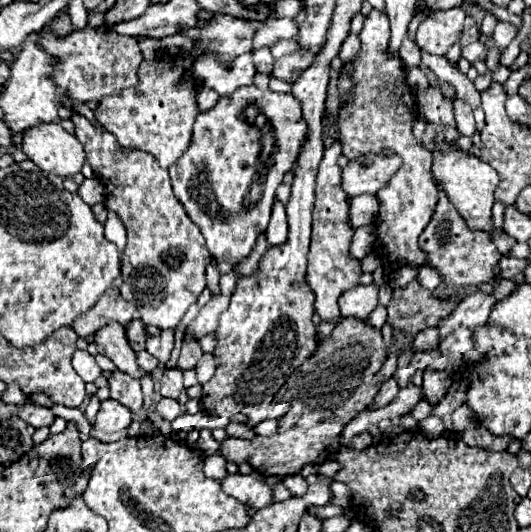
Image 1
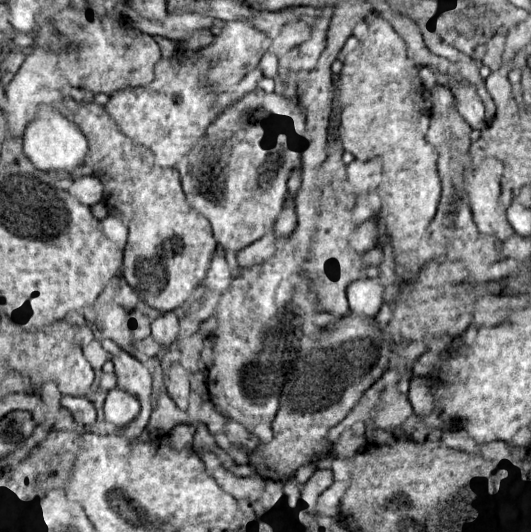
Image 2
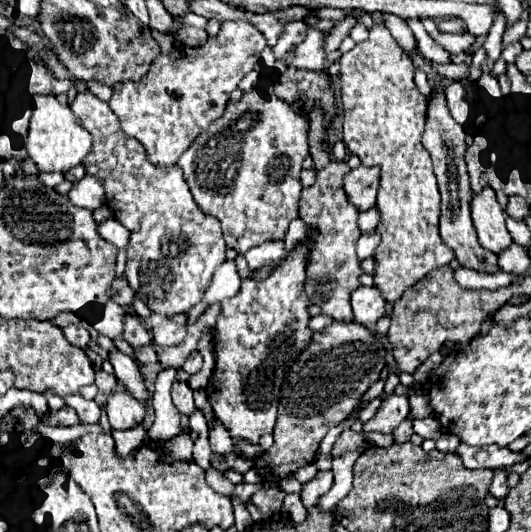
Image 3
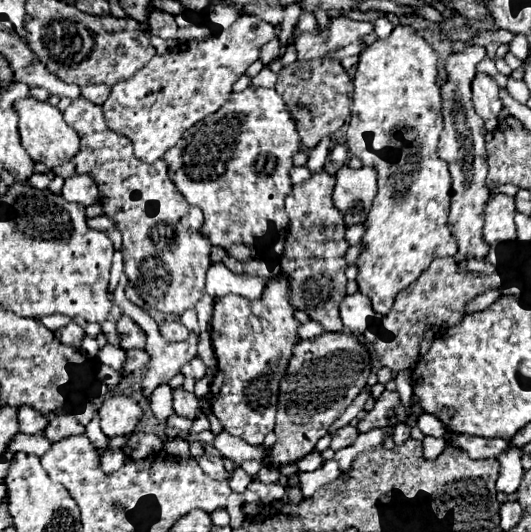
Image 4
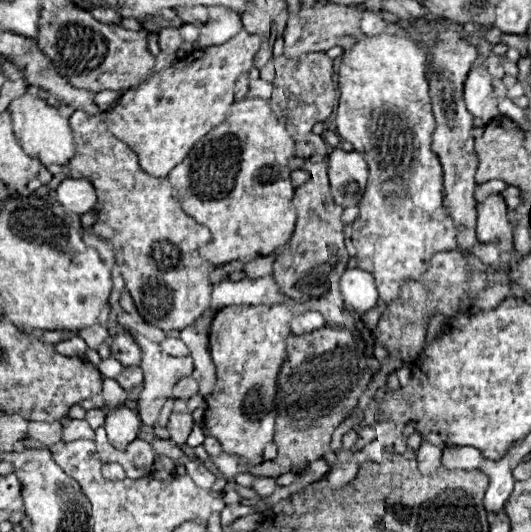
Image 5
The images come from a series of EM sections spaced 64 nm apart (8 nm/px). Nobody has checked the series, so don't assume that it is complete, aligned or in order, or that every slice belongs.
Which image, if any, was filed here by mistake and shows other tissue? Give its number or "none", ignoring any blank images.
none

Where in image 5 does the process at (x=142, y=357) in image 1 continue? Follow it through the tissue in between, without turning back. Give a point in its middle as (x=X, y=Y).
(x=131, y=377)

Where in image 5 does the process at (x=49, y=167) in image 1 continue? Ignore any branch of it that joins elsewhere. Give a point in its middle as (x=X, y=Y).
(x=43, y=134)

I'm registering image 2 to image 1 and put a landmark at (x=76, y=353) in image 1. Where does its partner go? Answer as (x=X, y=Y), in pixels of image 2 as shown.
(x=86, y=338)

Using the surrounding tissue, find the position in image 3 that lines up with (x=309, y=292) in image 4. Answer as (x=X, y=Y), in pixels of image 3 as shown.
(x=316, y=284)

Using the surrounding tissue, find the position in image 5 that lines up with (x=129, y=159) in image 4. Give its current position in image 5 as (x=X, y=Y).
(x=134, y=170)

